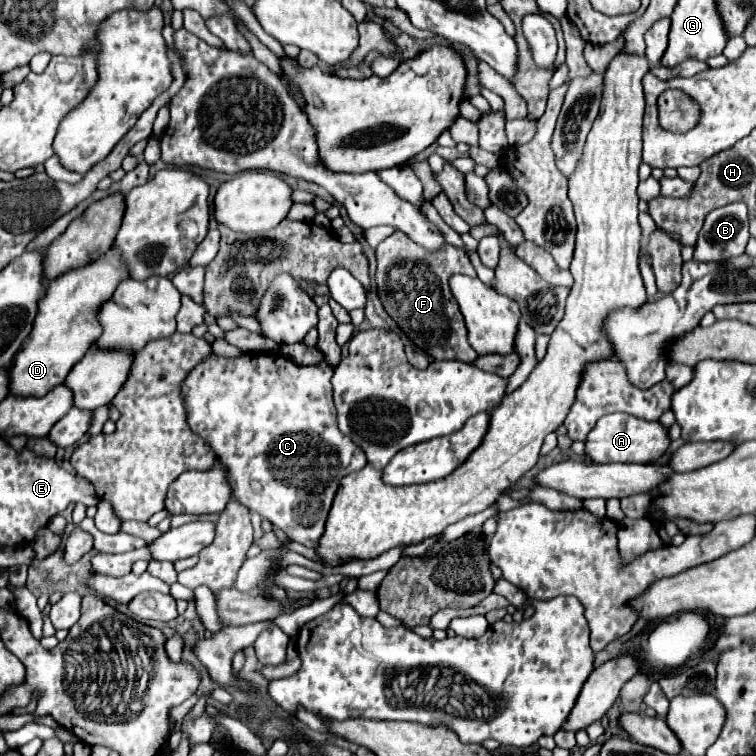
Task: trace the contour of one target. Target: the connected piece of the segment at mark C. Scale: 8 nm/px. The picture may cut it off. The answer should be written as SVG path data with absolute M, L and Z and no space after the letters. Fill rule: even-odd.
M209 354L205 360L201 360L183 380L181 384L181 400L187 412L187 424L193 428L193 432L197 436L201 436L215 452L215 458L223 464L225 472L227 472L227 484L231 486L233 498L239 500L243 506L247 506L251 512L261 514L265 520L269 520L275 528L283 530L291 540L301 542L303 546L315 548L319 536L325 530L325 520L333 502L333 496L339 488L339 482L343 476L361 470L367 464L367 458L363 456L363 450L353 442L347 440L347 436L343 436L343 432L339 432L337 424L335 424L335 404L333 404L333 392L331 392L331 376L333 376L333 366L327 362L321 364L313 364L313 366L305 366L305 364L297 364L293 360L287 360L279 354L239 354L235 358L227 358L227 356L217 356L217 354Z

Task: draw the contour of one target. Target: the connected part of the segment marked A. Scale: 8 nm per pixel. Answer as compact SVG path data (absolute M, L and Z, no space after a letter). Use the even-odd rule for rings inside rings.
M607 414L587 434L585 458L591 462L599 462L599 464L609 464L609 462L647 464L659 458L667 450L669 444L671 442L667 438L667 428L663 428L659 422L647 422L635 416L627 416L627 414Z

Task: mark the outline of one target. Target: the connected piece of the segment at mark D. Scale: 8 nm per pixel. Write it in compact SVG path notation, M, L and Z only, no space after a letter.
M109 250L89 266L65 272L47 286L47 294L37 306L39 310L33 330L23 342L23 348L15 354L13 366L9 368L11 396L45 396L51 388L63 384L69 370L83 358L83 354L101 334L101 326L95 320L97 308L111 298L117 284L127 276L129 274L119 260L119 252Z

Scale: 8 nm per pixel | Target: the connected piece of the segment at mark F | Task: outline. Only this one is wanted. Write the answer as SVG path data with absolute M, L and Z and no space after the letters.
M393 232L389 238L385 238L377 246L375 254L377 296L399 330L409 336L415 346L423 346L423 350L435 360L475 362L477 354L467 342L463 314L459 312L459 306L449 290L449 278L453 274L477 276L469 256L451 244L443 244L443 248L435 252L427 252L427 248L419 248L419 244L415 244L411 238L403 236L403 232Z

